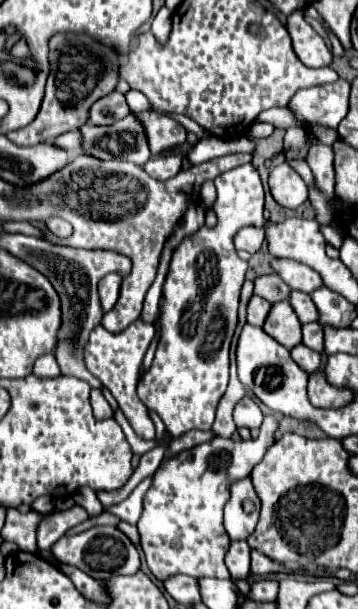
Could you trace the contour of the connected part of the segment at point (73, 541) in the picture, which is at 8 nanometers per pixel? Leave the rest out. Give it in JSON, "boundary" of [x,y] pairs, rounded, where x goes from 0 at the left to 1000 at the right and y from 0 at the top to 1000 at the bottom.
{"boundary":[[[260,865],[221,878],[182,878],[159,885],[142,908],[165,924],[204,928],[260,951],[304,951],[316,944],[377,944],[388,938],[388,905],[327,865]]]}

